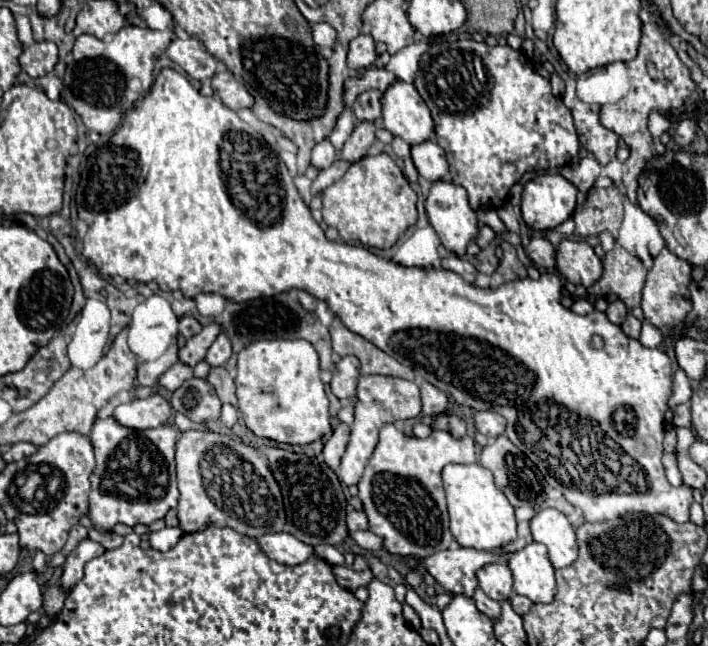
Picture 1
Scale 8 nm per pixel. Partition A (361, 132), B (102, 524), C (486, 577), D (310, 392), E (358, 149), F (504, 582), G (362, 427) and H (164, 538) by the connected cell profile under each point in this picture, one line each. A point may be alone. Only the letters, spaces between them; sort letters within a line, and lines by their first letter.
A E
B
C F
D
G
H

